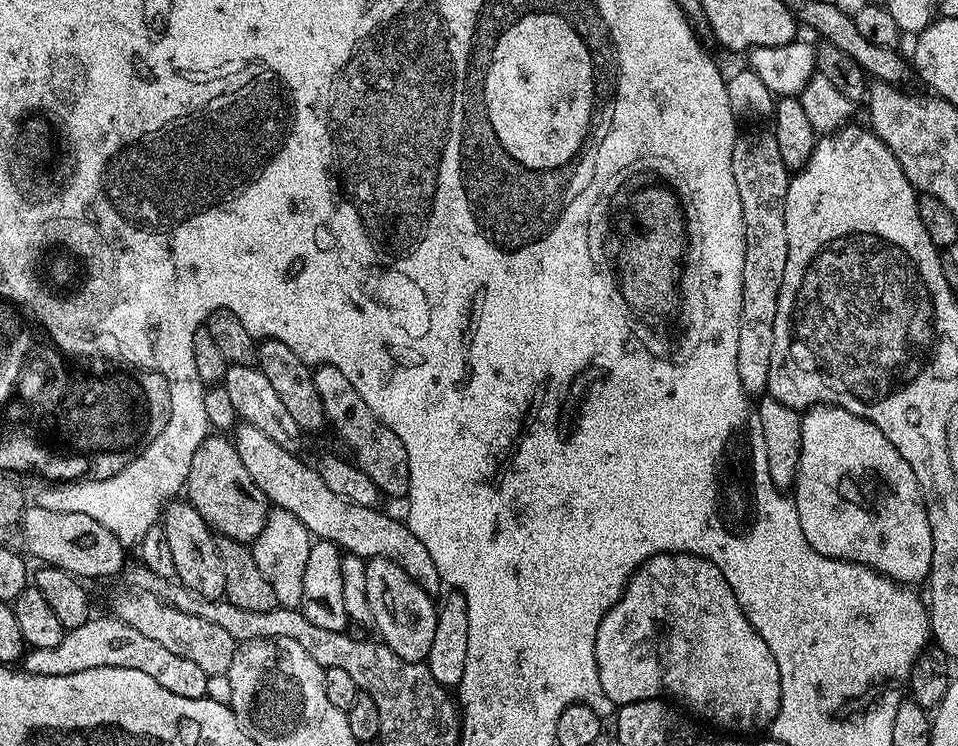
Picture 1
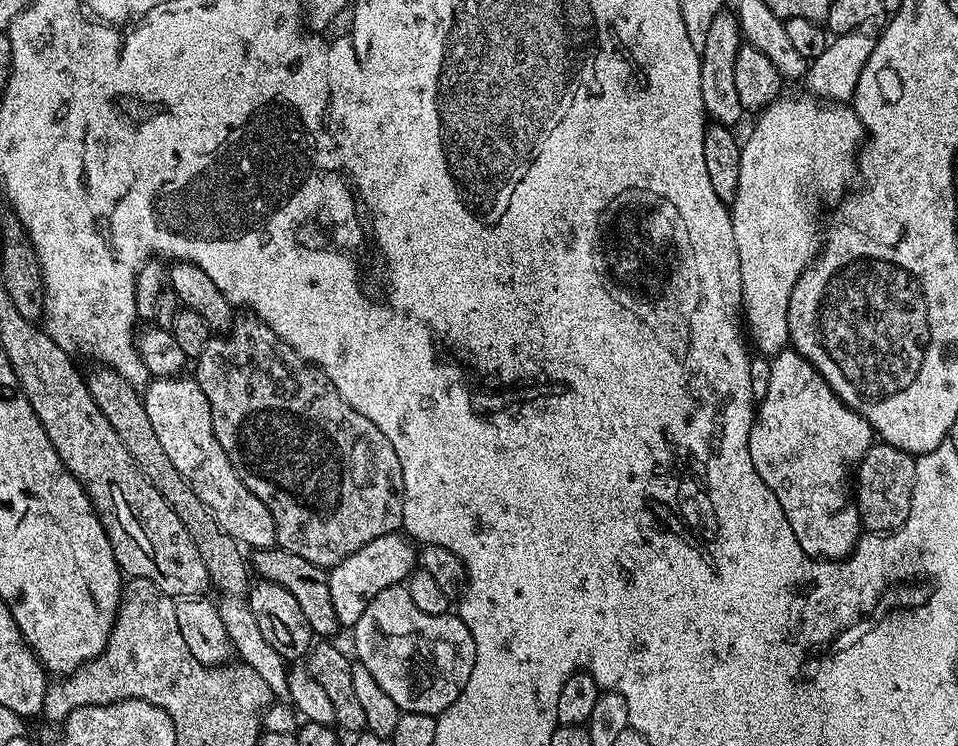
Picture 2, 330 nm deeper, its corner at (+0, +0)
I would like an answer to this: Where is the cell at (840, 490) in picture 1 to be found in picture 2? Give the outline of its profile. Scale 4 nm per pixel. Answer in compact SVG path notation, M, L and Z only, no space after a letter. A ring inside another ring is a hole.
M789 346L771 357L770 387L754 412L748 449L758 478L774 490L807 556L843 560L862 535L850 504L850 477L874 443L871 426L843 404L810 361Z

